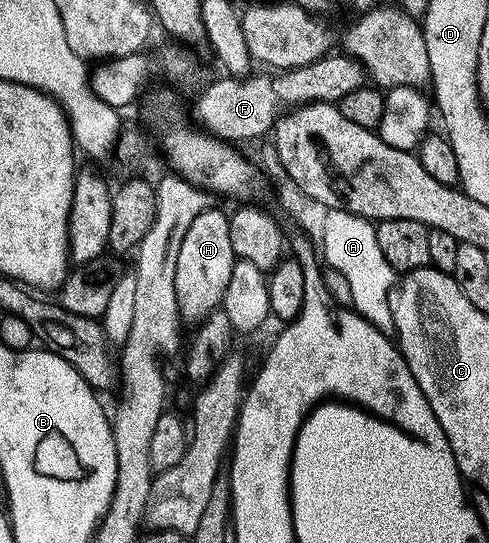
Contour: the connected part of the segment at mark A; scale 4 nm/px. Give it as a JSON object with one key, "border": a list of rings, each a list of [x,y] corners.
{"border":[[[336,209],[326,222],[326,247],[320,250],[320,254],[327,267],[338,269],[348,278],[353,309],[379,330],[389,331],[392,326],[390,295],[396,282],[396,272],[380,248],[375,223],[344,209]]]}

